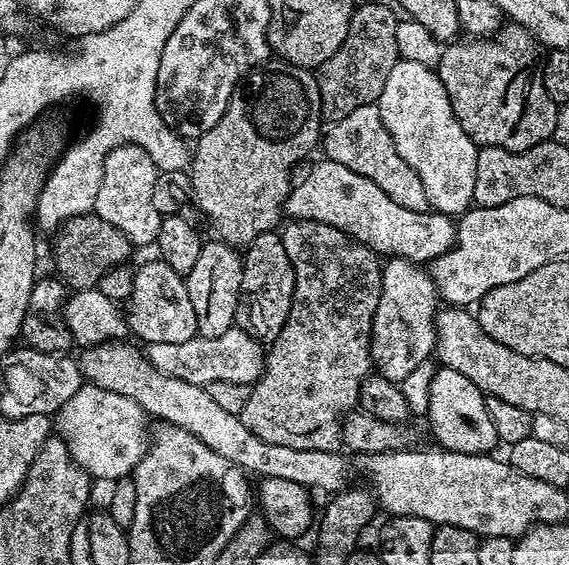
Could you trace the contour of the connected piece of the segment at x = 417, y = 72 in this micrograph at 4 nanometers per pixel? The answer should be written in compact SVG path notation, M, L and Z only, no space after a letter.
M413 60L395 62L385 80L385 88L381 88L377 105L389 136L393 136L397 152L401 152L401 160L405 160L405 164L409 164L409 168L413 168L413 172L421 176L428 207L438 213L452 216L464 214L472 209L473 180L477 176L477 156L480 147L476 146L473 140L469 140L469 136L465 136L465 128L457 124L457 116L453 116L445 84L441 84L438 73L425 64L413 64Z

